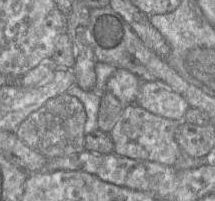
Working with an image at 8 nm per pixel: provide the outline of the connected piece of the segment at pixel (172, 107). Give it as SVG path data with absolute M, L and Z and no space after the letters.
M142 81L134 104L154 115L178 122L183 120L189 108L181 95L160 81Z

